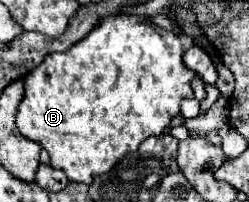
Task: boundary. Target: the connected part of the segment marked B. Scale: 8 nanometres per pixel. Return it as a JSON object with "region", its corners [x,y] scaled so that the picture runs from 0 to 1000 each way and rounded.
{"region":[[[430,79],[422,99],[406,99],[390,119],[390,139],[373,139],[333,198],[317,198],[293,238],[261,248],[261,257],[221,257],[221,267],[189,267],[181,297],[133,337],[108,376],[100,376],[100,465],[92,465],[92,495],[76,515],[76,545],[68,545],[68,634],[76,653],[92,653],[108,683],[141,693],[149,713],[165,713],[197,772],[205,772],[205,822],[213,832],[237,832],[269,861],[277,891],[293,901],[333,901],[333,911],[365,911],[373,901],[373,871],[390,861],[422,861],[438,851],[438,832],[454,832],[454,812],[470,812],[470,792],[486,792],[486,772],[502,762],[526,762],[558,733],[558,713],[598,683],[598,673],[639,673],[647,653],[663,653],[679,594],[695,574],[719,564],[719,515],[735,485],[767,485],[775,475],[775,446],[767,446],[767,386],[783,376],[783,356],[751,347],[735,327],[735,228],[727,228],[727,198],[679,158],[679,149],[655,149],[655,139],[631,139],[606,99],[574,89],[574,79]]]}

